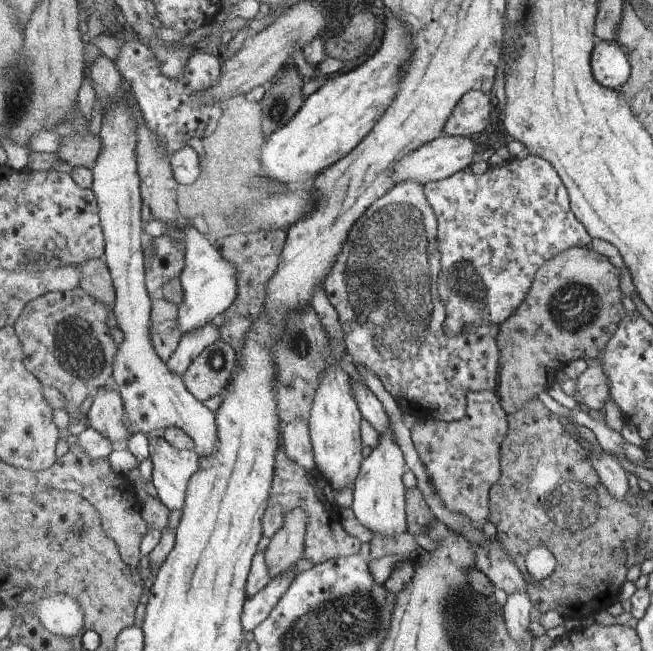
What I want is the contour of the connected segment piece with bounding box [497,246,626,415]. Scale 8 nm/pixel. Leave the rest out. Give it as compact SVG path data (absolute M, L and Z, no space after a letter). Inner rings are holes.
M590 246L569 248L541 267L524 303L502 325L497 335L500 354L500 374L497 393L508 414L519 412L547 390L555 375L570 360L584 359L587 363L603 361L609 341L626 317L621 292L621 270L609 258Z

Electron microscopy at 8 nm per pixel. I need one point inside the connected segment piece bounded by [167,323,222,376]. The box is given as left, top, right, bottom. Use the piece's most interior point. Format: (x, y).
(193, 343)

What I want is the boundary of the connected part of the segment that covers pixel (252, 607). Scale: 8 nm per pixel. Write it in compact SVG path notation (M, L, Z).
M304 554L303 558L290 571L276 576L261 592L248 597L244 606L244 615L242 616L244 630L253 631L254 628L257 628L269 617L272 608L279 604L281 597L288 591L291 583L311 566L313 566L313 562Z

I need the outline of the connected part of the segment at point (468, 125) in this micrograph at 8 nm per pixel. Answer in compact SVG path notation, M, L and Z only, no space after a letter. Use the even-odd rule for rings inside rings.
M473 89L457 103L452 118L444 126L444 134L466 137L485 134L497 124L491 123L493 110L497 111L497 106L493 106L489 93Z

